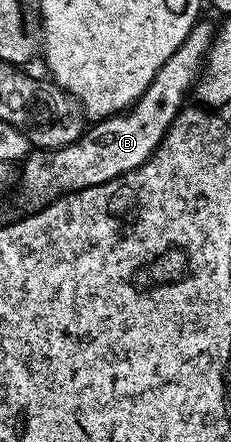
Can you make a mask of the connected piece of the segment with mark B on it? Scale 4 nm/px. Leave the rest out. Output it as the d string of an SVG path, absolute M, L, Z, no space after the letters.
M198 19L179 50L175 50L175 54L171 54L171 58L159 66L159 74L155 74L151 86L147 86L144 94L130 108L118 112L116 116L98 119L94 123L97 125L94 128L92 125L71 146L30 151L19 168L19 189L22 198L30 204L30 209L43 208L67 192L78 192L111 182L111 178L133 172L143 166L143 162L150 160L153 151L163 142L171 122L175 122L182 108L186 107L185 95L188 92L190 95L205 66L205 58L215 39L215 24L205 19Z

